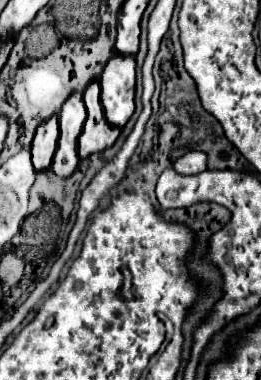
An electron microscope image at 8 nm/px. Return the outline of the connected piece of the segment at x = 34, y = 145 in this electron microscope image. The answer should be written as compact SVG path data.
M51 116L37 126L33 142L31 142L33 166L37 172L47 170L51 166L51 158L53 158L55 148L57 148L57 138L59 138L57 116Z

